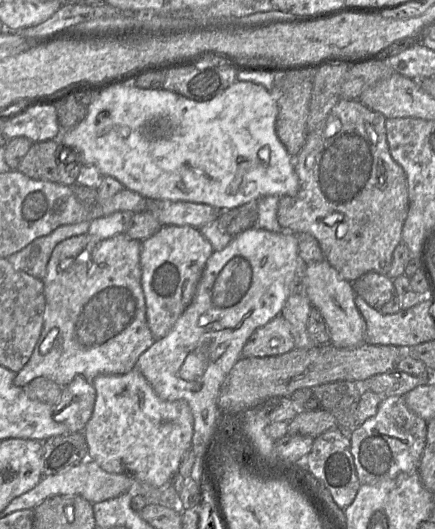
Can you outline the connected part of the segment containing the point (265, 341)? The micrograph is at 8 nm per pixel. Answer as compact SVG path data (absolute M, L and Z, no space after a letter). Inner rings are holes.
M281 315L256 329L242 349L244 357L267 357L285 354L295 347L290 323Z

